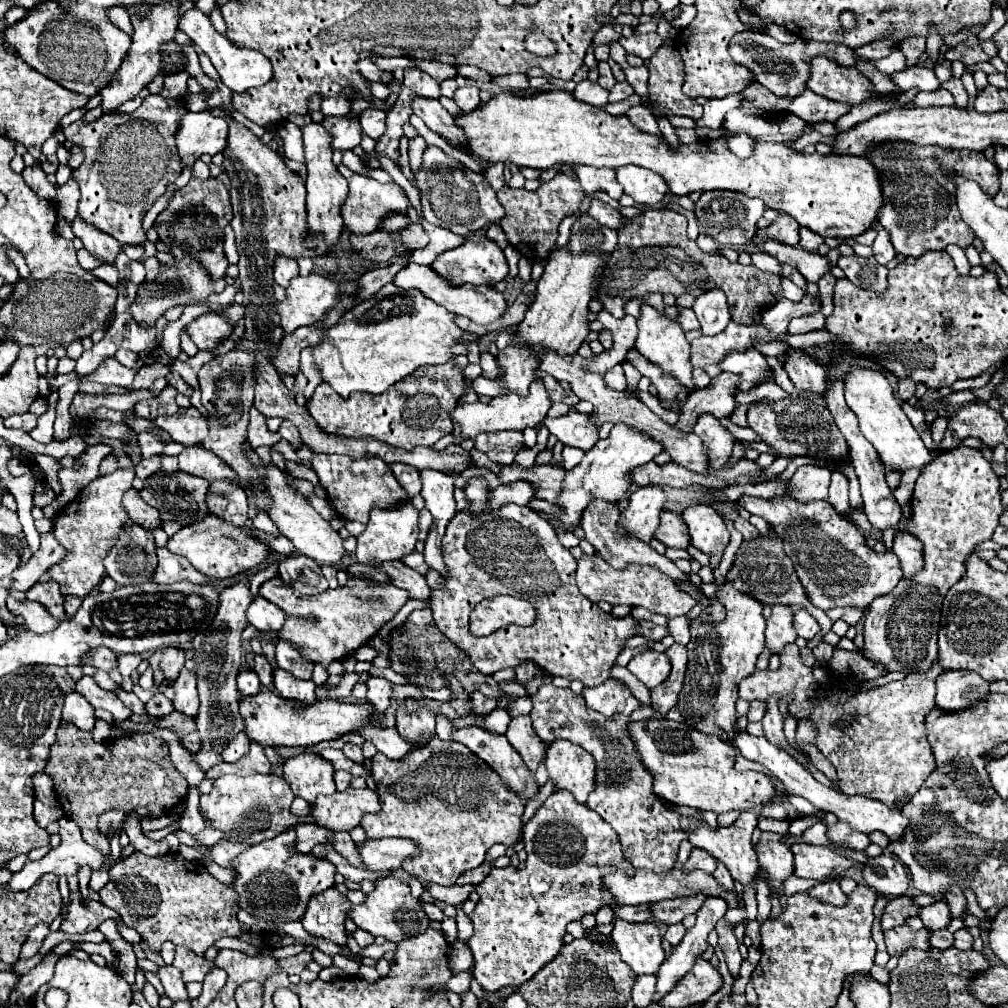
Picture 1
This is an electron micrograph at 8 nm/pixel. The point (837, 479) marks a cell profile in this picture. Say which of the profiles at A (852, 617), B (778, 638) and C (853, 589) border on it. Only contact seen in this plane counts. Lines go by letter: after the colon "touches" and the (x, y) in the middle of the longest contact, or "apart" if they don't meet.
A: apart
B: apart
C: touches (835, 510)

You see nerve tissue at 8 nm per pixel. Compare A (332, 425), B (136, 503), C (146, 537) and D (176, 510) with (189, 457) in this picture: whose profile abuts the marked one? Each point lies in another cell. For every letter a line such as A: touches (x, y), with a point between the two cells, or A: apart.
A: apart
B: apart
C: apart
D: touches (194, 475)

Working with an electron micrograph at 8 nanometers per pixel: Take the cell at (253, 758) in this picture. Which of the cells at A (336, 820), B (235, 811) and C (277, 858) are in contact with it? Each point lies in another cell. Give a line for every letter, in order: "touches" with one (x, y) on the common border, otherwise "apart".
A: apart
B: touches (243, 775)
C: apart

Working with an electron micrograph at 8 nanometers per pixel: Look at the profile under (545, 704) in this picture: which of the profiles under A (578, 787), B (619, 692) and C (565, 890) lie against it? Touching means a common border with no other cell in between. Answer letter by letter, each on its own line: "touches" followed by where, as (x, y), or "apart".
A: touches (590, 755)
B: touches (607, 715)
C: touches (614, 831)

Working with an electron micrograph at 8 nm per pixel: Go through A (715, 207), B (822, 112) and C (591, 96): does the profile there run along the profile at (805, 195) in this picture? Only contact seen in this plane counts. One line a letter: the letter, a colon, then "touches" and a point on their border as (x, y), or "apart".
A: touches (738, 193)
B: apart
C: touches (586, 102)

